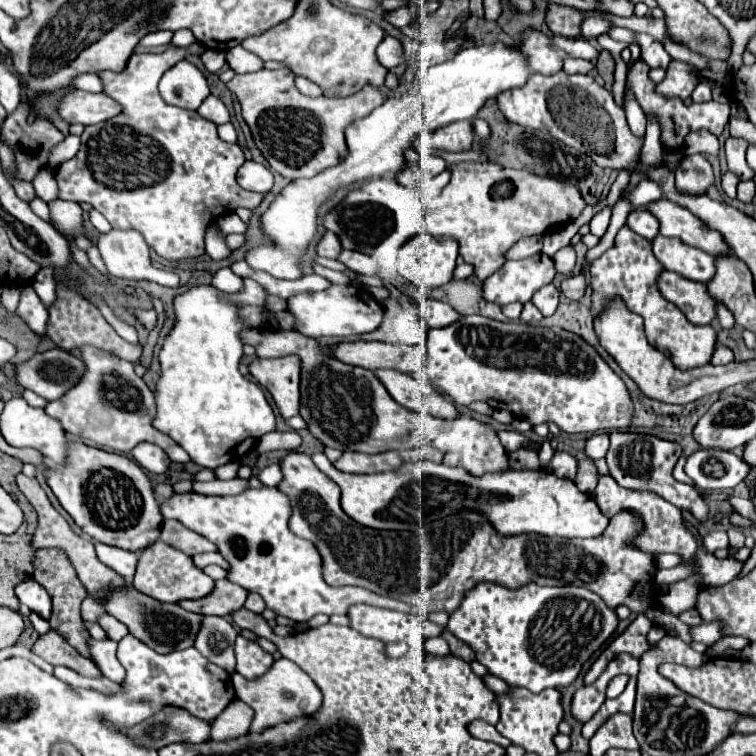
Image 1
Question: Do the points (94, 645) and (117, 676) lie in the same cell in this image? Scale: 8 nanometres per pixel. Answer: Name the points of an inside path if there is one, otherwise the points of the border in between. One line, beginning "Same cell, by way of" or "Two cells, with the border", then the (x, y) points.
Same cell, by way of (106, 663)

